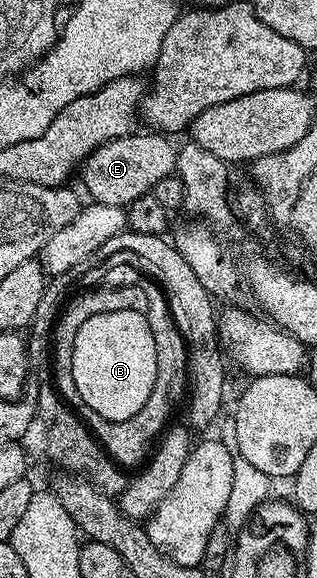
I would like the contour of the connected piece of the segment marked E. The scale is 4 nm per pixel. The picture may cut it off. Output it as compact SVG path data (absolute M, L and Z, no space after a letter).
M130 133L95 149L83 164L85 187L89 190L88 198L95 203L128 208L139 197L150 194L163 177L174 174L177 170L178 148L165 133L137 135Z

